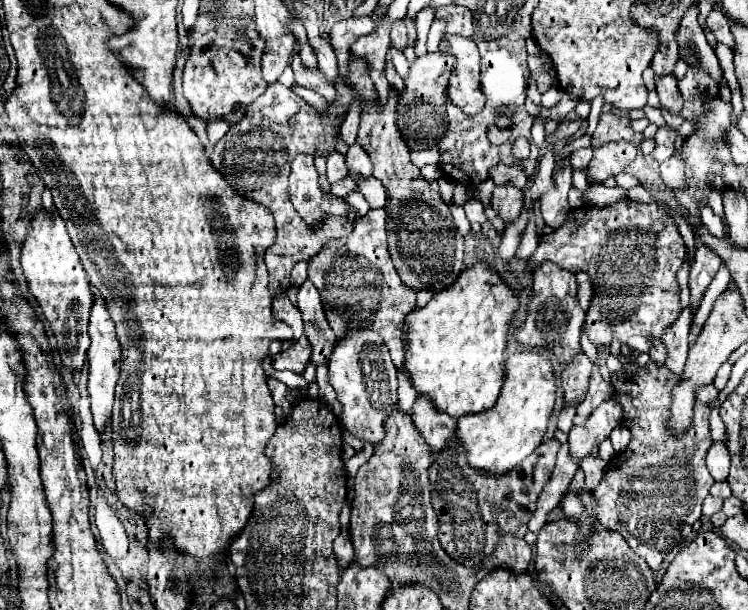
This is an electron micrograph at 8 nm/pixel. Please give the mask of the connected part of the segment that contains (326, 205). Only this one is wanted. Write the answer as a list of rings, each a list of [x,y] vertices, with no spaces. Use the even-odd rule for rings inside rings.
[[[300,154],[292,162],[288,196],[298,214],[308,222],[320,222],[322,214],[340,216],[348,212],[348,204],[332,194],[322,194],[318,184],[318,172],[314,168],[314,158]]]

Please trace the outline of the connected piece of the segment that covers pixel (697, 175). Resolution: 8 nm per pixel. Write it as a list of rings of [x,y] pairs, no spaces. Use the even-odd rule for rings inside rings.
[[[712,98],[706,102],[710,106],[710,112],[704,114],[704,118],[698,118],[698,132],[690,138],[686,138],[684,146],[682,146],[682,152],[684,152],[684,164],[686,164],[686,180],[688,180],[688,190],[686,192],[680,192],[680,190],[674,190],[674,194],[678,196],[680,204],[686,206],[690,210],[692,216],[698,218],[698,204],[706,204],[706,196],[710,194],[710,184],[720,192],[724,194],[728,188],[726,184],[722,182],[722,168],[724,164],[730,164],[732,158],[730,158],[730,148],[728,144],[724,142],[722,134],[730,128],[730,114],[732,114],[732,104],[728,102],[722,102],[720,98]]]

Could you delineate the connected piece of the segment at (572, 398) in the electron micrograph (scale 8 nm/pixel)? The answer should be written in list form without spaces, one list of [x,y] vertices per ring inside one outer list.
[[[584,352],[572,360],[570,368],[568,366],[564,368],[562,378],[560,378],[562,388],[564,388],[564,406],[578,408],[584,402],[590,374],[592,374],[592,362],[588,360]]]

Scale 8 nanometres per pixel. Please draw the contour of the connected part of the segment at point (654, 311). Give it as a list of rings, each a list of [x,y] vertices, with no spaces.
[[[620,198],[620,200],[618,200],[614,206],[610,206],[610,208],[594,208],[594,206],[572,208],[572,210],[568,212],[568,218],[564,220],[564,224],[562,224],[558,230],[554,230],[554,232],[548,234],[546,238],[540,238],[538,250],[536,250],[536,252],[528,258],[528,262],[526,262],[526,272],[534,272],[534,268],[540,266],[540,264],[544,264],[544,262],[554,262],[556,266],[566,268],[566,270],[570,270],[572,274],[576,274],[576,272],[586,272],[586,274],[590,276],[590,280],[592,280],[592,290],[594,290],[594,294],[592,294],[592,302],[590,302],[590,306],[588,306],[588,310],[586,310],[584,332],[586,332],[586,336],[592,340],[592,344],[594,344],[596,348],[604,350],[604,348],[610,348],[614,336],[618,336],[618,340],[620,340],[622,344],[626,344],[628,338],[634,336],[634,334],[660,338],[662,332],[664,332],[670,324],[676,322],[676,318],[680,316],[680,296],[678,296],[676,272],[678,272],[678,268],[682,266],[684,260],[686,260],[686,246],[684,246],[682,236],[680,236],[680,232],[678,232],[678,224],[674,222],[674,218],[672,218],[670,214],[662,214],[662,206],[658,206],[656,202],[646,204],[646,202],[634,202],[634,200],[630,200],[630,198]]]

